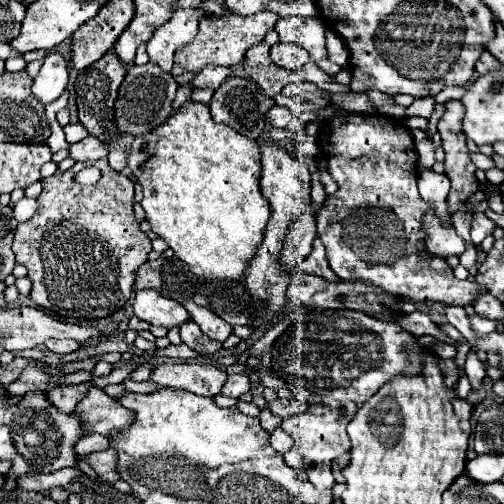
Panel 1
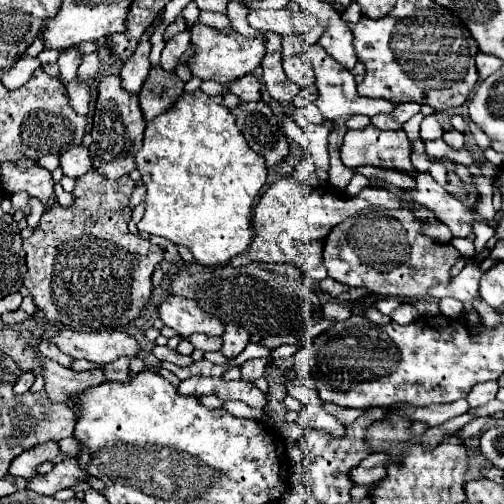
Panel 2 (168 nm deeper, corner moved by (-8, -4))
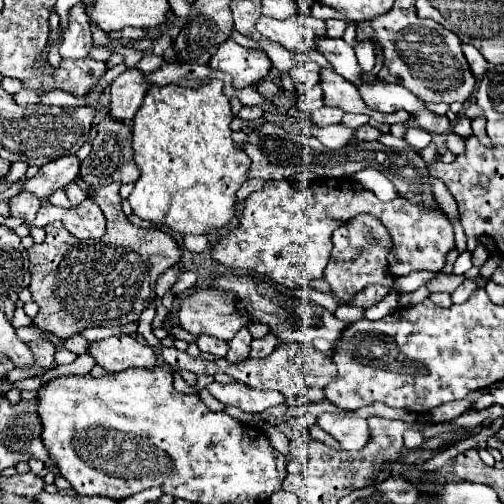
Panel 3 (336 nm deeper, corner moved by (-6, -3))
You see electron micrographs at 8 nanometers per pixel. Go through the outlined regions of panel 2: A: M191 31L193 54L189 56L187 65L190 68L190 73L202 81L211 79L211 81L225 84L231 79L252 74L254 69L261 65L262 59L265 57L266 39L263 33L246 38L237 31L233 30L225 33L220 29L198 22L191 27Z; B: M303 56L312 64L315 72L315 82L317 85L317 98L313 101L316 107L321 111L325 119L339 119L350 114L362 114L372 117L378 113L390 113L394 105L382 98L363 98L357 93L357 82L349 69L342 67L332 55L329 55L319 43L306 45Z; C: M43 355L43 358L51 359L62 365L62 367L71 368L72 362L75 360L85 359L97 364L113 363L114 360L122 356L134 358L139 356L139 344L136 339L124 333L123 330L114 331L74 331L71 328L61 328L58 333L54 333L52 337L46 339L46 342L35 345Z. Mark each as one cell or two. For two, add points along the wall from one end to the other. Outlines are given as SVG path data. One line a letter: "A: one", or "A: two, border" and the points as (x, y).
A: one
B: one
C: two, border (46, 342), (51, 342), (75, 359)

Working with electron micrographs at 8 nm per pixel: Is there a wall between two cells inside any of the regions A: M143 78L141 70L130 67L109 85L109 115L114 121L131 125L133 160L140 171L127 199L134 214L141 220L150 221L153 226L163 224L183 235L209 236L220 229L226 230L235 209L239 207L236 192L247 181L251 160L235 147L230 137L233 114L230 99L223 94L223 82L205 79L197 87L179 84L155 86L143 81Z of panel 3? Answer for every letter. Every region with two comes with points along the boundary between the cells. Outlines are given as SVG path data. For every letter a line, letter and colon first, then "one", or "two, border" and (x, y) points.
A: two, border (151, 85), (145, 92), (141, 104), (131, 119), (131, 124)

